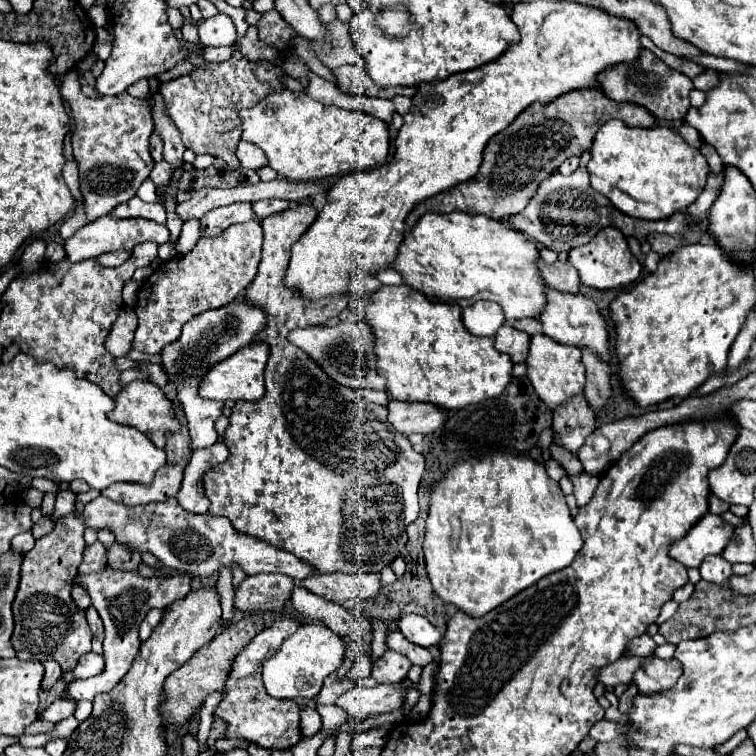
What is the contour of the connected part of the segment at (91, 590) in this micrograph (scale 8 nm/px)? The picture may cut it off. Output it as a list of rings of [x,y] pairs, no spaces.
[[[111,567],[97,571],[97,573],[87,573],[87,575],[79,573],[73,583],[87,589],[87,593],[91,597],[91,605],[97,609],[97,613],[103,621],[103,629],[105,629],[105,639],[103,639],[105,671],[99,677],[73,681],[67,687],[69,699],[93,701],[93,697],[97,693],[111,691],[121,681],[121,677],[127,673],[131,661],[139,653],[141,641],[139,641],[137,629],[139,629],[143,617],[147,615],[147,611],[159,609],[159,607],[165,607],[165,605],[169,605],[177,599],[183,599],[191,591],[189,581],[191,581],[191,577],[187,573],[165,575],[165,577],[141,577],[139,571],[117,571],[117,569],[111,569]]]

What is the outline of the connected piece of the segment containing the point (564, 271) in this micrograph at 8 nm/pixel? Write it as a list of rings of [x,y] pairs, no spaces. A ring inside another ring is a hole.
[[[543,259],[537,261],[537,269],[543,277],[543,281],[549,287],[555,287],[559,291],[567,291],[567,293],[577,293],[579,291],[579,279],[577,279],[577,269],[571,263],[561,263],[555,261],[551,265],[547,265]]]

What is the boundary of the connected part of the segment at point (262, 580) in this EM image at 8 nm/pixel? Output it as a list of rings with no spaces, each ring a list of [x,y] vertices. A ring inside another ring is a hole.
[[[281,573],[249,575],[235,589],[237,611],[275,611],[291,597],[295,581]]]

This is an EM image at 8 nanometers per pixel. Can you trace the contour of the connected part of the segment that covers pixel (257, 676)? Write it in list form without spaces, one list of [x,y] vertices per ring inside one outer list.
[[[299,619],[273,621],[271,627],[265,627],[261,633],[257,633],[253,641],[239,653],[239,657],[235,657],[233,669],[227,679],[227,695],[215,709],[215,715],[227,723],[225,737],[247,739],[249,743],[255,743],[265,749],[291,749],[301,739],[299,705],[293,701],[273,701],[273,697],[267,697],[261,681],[261,661],[275,653],[283,639],[295,633],[299,625]]]

